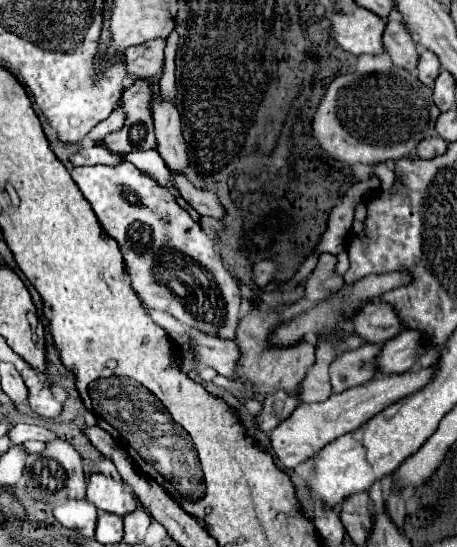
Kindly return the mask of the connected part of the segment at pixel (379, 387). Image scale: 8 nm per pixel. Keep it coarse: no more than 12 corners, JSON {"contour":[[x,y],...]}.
{"contour":[[434,368],[378,374],[300,404],[272,434],[294,468],[376,412],[420,390]]}

